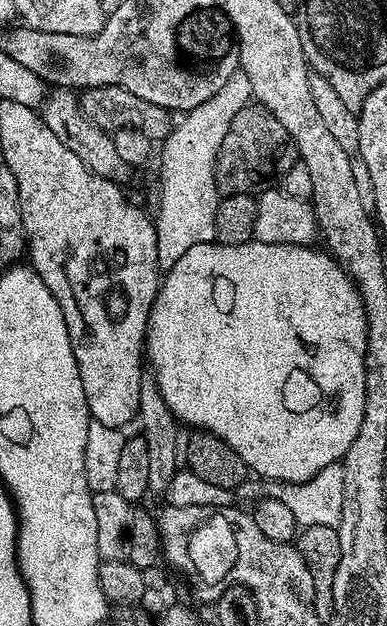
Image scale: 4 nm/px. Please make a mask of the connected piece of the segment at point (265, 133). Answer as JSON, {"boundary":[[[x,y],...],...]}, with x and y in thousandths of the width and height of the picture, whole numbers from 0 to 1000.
{"boundary":[[[646,168],[607,181],[607,193],[597,193],[597,206],[587,219],[576,219],[576,232],[561,246],[556,264],[556,289],[563,307],[587,312],[654,312],[687,297],[695,278],[713,270],[716,260],[739,268],[773,257],[762,225],[731,206],[721,187],[672,168]]]}

